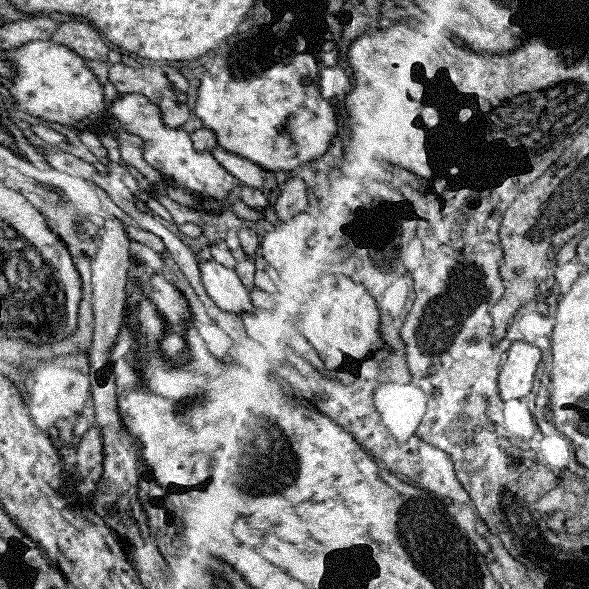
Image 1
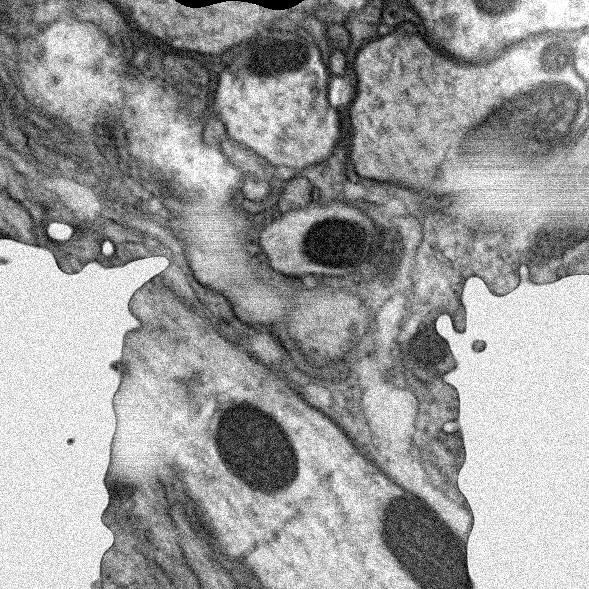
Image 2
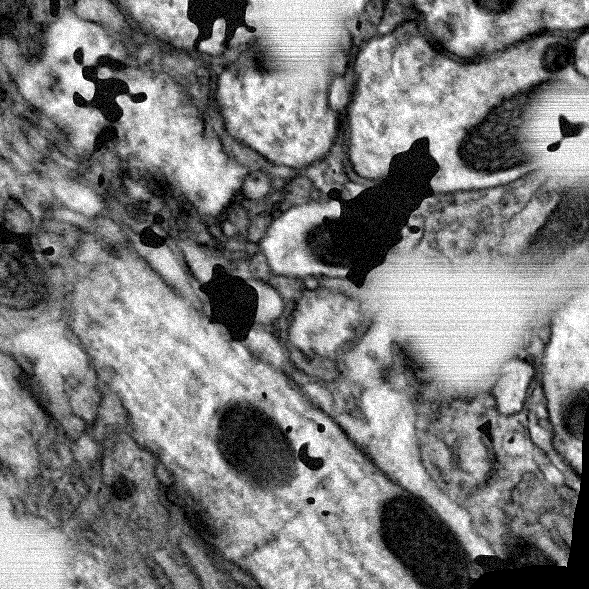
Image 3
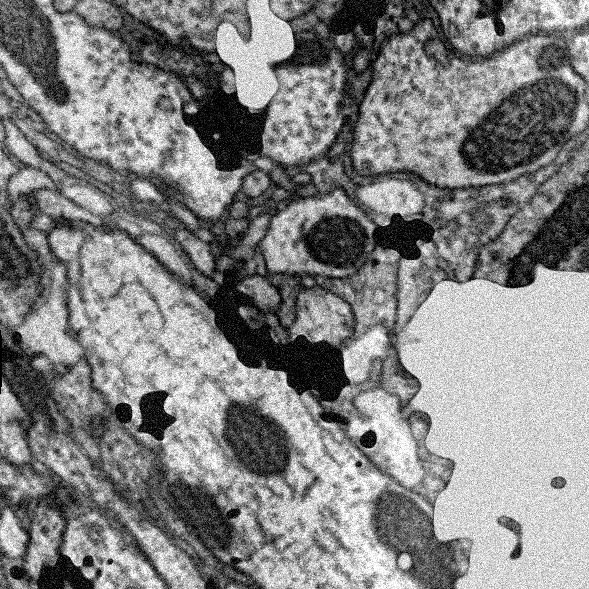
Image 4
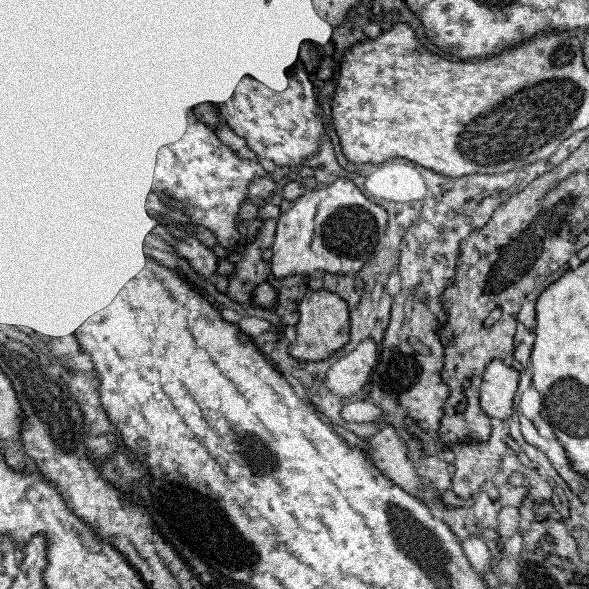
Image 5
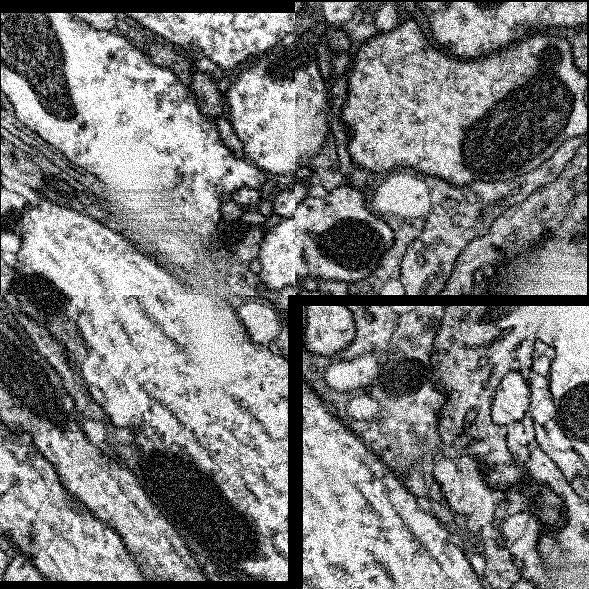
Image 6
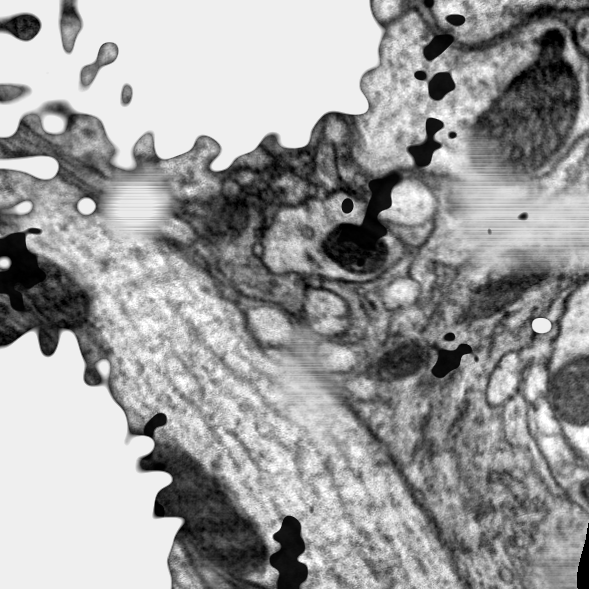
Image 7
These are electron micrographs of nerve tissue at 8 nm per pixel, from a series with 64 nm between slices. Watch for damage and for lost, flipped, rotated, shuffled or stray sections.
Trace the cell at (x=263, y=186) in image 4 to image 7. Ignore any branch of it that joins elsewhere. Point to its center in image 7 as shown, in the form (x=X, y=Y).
(x=243, y=178)

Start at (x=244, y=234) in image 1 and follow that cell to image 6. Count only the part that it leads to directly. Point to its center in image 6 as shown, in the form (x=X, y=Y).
(x=231, y=212)

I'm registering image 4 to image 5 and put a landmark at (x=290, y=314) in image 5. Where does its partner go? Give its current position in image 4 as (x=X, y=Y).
(x=288, y=307)

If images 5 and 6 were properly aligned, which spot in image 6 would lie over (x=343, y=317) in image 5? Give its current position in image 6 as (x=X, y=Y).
(x=353, y=323)

